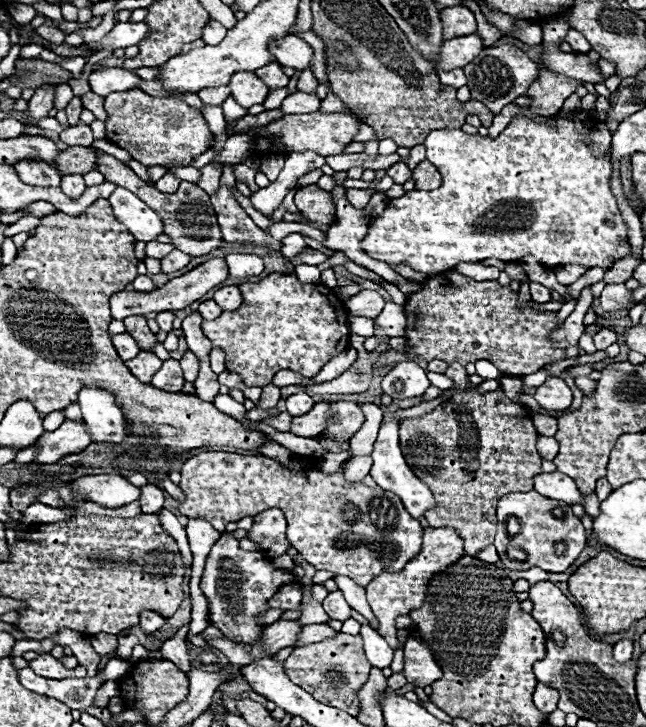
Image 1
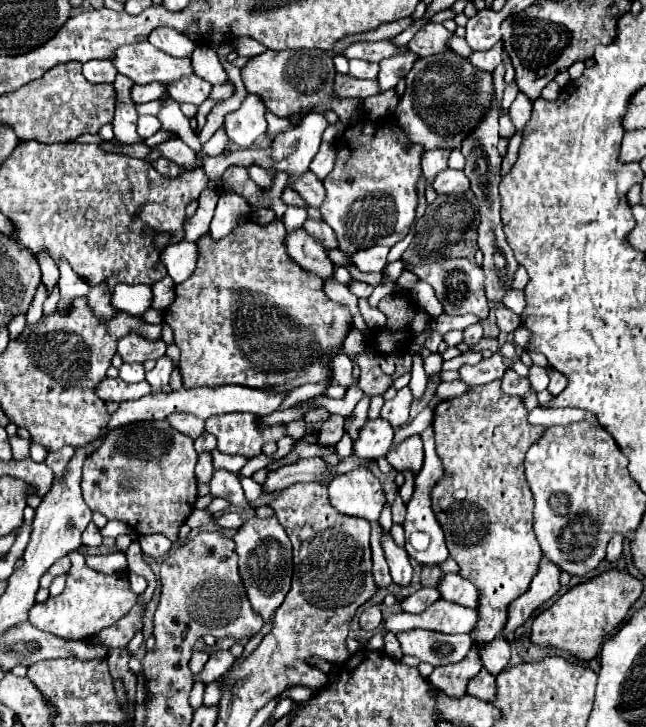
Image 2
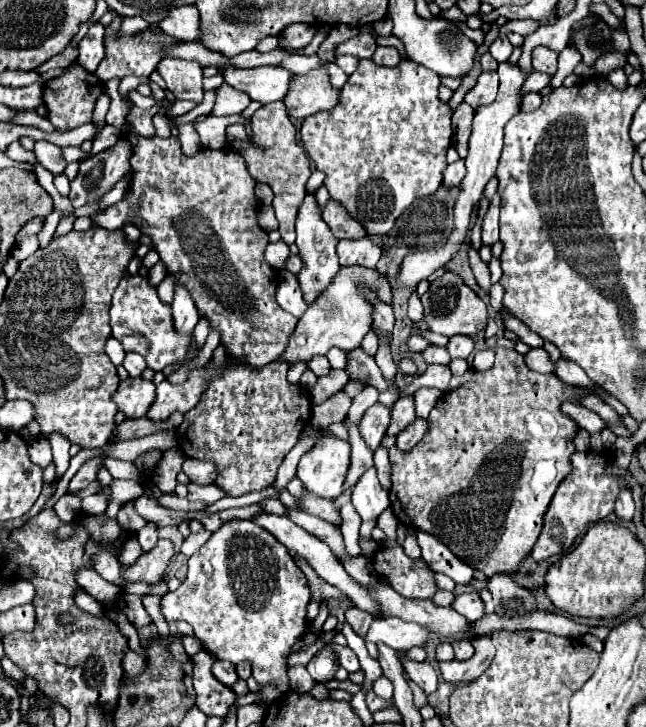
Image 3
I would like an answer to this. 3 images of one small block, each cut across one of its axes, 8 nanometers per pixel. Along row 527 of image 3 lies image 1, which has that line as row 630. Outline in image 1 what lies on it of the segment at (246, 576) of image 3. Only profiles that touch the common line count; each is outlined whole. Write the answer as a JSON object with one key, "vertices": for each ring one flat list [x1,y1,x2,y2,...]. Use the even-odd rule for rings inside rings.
{"vertices":[[224,530,208,554,206,568,200,582,200,588,208,600,210,624,220,628,228,640,234,640,234,642,256,640,262,624,256,624,254,618,260,612,266,612,268,600,272,598,272,594,280,586,292,580,294,580,294,574,290,570,272,568,272,564,264,558,262,552,240,550,238,540,232,536,232,532]]}

